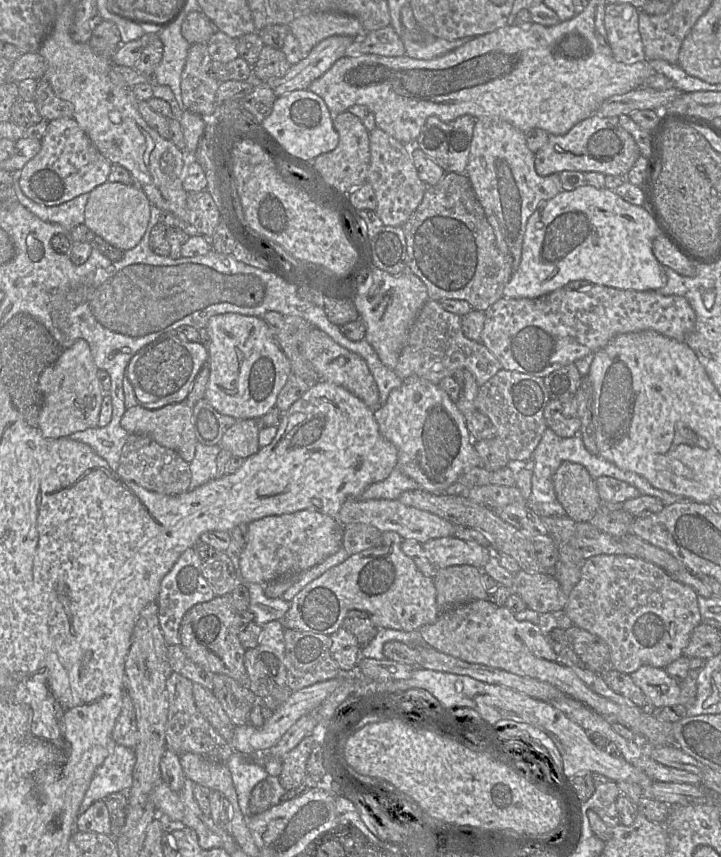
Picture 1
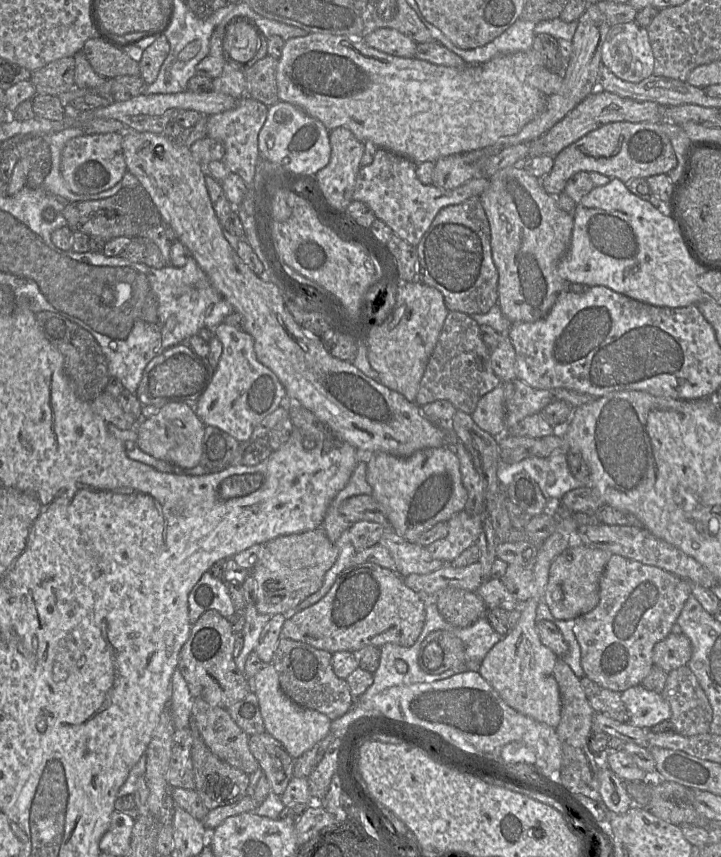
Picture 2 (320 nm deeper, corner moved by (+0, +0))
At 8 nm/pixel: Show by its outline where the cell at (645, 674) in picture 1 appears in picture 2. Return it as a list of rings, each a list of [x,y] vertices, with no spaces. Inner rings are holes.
[[[641,684],[621,692],[630,724],[650,729],[654,725],[671,718],[671,708],[661,693],[646,689]]]

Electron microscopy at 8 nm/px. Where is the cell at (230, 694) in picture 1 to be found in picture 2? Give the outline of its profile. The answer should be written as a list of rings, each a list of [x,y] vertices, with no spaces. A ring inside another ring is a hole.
[[[266,731],[249,736],[249,748],[267,777],[271,791],[281,796],[293,777],[294,759],[282,743]]]

